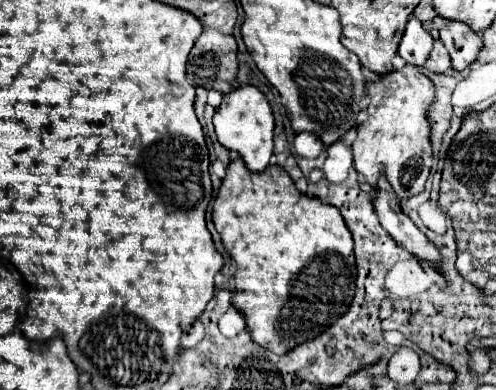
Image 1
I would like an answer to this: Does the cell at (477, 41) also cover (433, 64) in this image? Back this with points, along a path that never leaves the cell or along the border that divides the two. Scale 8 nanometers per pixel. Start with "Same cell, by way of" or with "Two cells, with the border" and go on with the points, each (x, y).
Two cells, with the border (439, 39), (441, 39), (443, 41), (443, 44), (447, 47), (454, 71)

